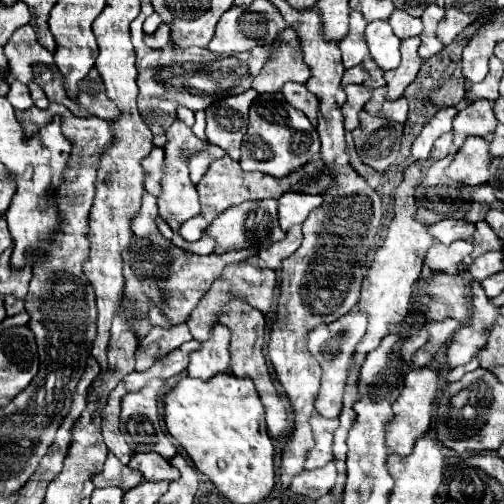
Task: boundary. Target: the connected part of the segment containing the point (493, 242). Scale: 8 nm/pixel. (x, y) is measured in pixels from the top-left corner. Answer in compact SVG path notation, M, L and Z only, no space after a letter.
M477 222L475 224L475 234L473 234L473 252L471 252L471 258L477 258L479 254L483 252L489 252L489 250L501 250L503 248L503 242L499 240L499 236L491 230L491 226L487 222Z

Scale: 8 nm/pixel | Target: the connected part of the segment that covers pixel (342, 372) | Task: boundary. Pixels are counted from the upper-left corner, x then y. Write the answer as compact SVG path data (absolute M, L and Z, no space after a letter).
M353 308L351 314L339 318L337 322L321 324L321 326L313 328L309 334L309 352L317 358L317 362L321 364L321 370L323 370L321 388L315 398L315 410L323 418L337 418L341 412L341 398L343 398L343 388L345 388L345 378L347 378L347 366L351 364L355 346L359 344L359 340L365 334L365 326L367 326L367 316L359 314L359 310Z

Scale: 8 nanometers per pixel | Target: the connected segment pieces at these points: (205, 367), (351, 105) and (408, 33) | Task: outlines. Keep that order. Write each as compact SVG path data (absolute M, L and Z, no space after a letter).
M215 324L211 338L201 342L201 348L191 354L187 372L191 378L207 380L213 374L229 372L229 330L221 324Z
M347 86L345 94L347 100L341 106L341 114L345 118L345 130L353 130L355 126L359 126L359 112L371 98L371 90L367 90L365 86Z
M395 10L391 14L391 18L389 18L389 24L393 28L393 34L397 38L401 38L401 40L411 38L411 36L419 36L421 30L423 30L419 18L413 18L407 12L403 12L403 10Z

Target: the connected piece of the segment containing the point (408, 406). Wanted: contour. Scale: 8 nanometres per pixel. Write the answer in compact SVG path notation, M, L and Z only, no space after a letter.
M413 368L411 372L405 374L399 398L393 402L393 420L387 424L387 434L385 434L385 444L391 454L401 454L401 456L411 454L417 438L421 438L429 430L431 410L437 398L437 380L439 374L431 368Z

